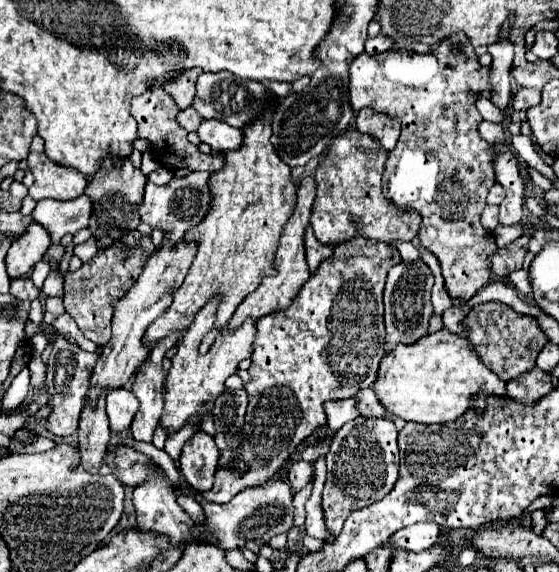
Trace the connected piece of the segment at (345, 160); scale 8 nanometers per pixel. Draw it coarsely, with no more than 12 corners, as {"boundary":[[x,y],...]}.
{"boundary":[[356,129],[315,172],[311,228],[413,242],[421,216],[381,194],[387,152]]}

